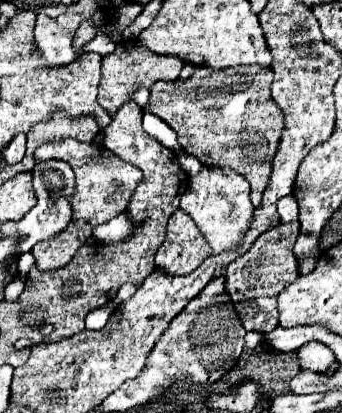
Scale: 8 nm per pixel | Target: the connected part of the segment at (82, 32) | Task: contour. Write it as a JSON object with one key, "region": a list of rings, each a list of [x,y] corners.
{"region":[[[83,22],[79,28],[77,28],[77,34],[73,38],[73,48],[75,50],[81,50],[91,38],[97,36],[97,26],[93,26],[91,22]]]}

